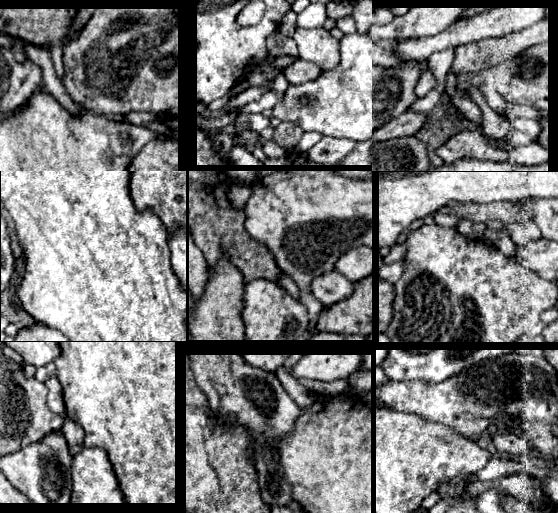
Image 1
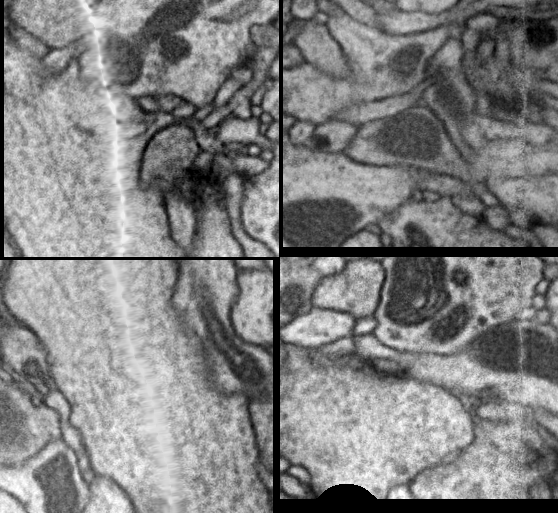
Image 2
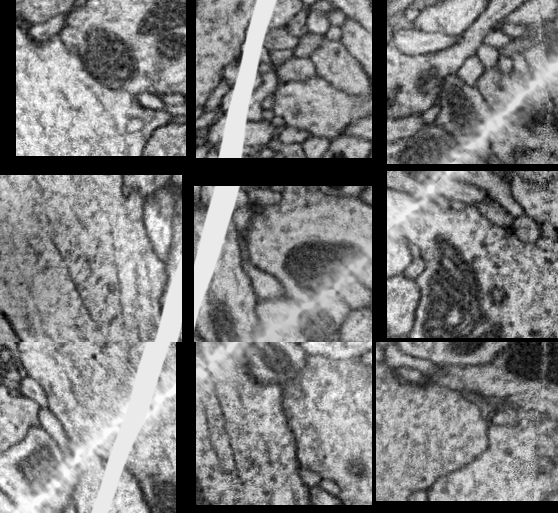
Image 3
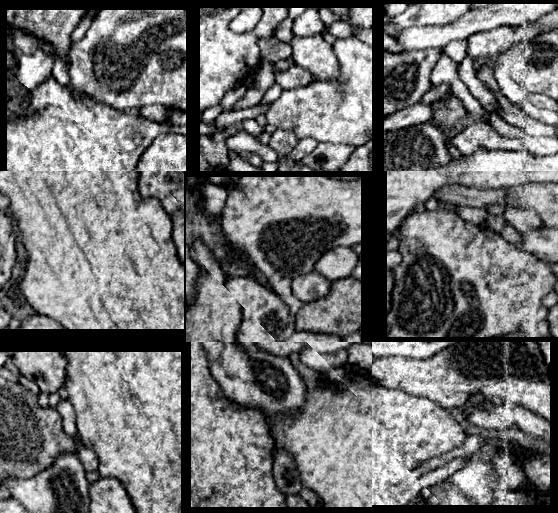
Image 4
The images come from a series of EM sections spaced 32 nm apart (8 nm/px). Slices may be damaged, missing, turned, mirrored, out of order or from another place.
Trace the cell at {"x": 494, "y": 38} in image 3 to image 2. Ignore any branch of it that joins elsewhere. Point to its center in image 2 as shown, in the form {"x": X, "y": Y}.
{"x": 483, "y": 22}

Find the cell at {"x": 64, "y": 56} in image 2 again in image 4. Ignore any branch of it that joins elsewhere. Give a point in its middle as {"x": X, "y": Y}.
{"x": 34, "y": 68}

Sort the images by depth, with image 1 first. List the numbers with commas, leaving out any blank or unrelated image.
1, 4, 2, 3

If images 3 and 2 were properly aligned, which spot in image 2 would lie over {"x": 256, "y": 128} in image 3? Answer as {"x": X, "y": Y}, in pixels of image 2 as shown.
{"x": 244, "y": 124}

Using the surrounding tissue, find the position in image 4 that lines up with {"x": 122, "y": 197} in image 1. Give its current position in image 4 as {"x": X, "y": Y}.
{"x": 126, "y": 192}

